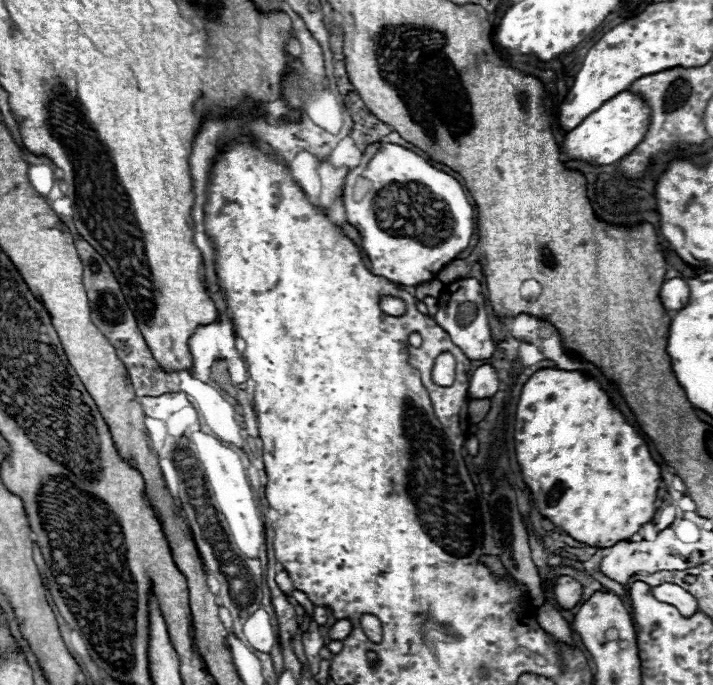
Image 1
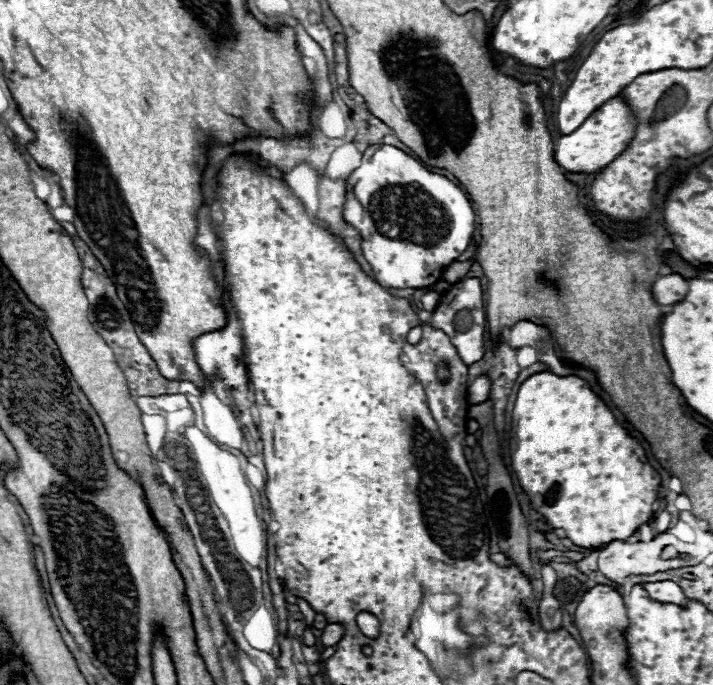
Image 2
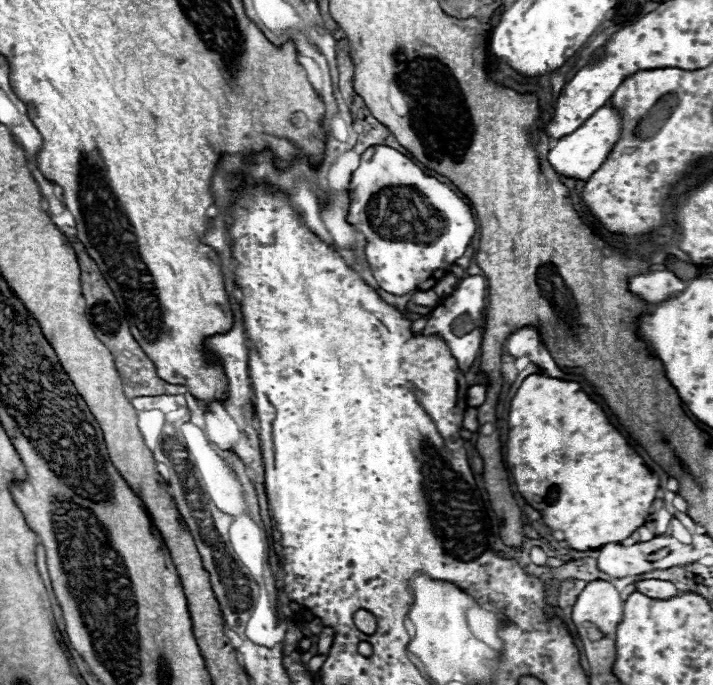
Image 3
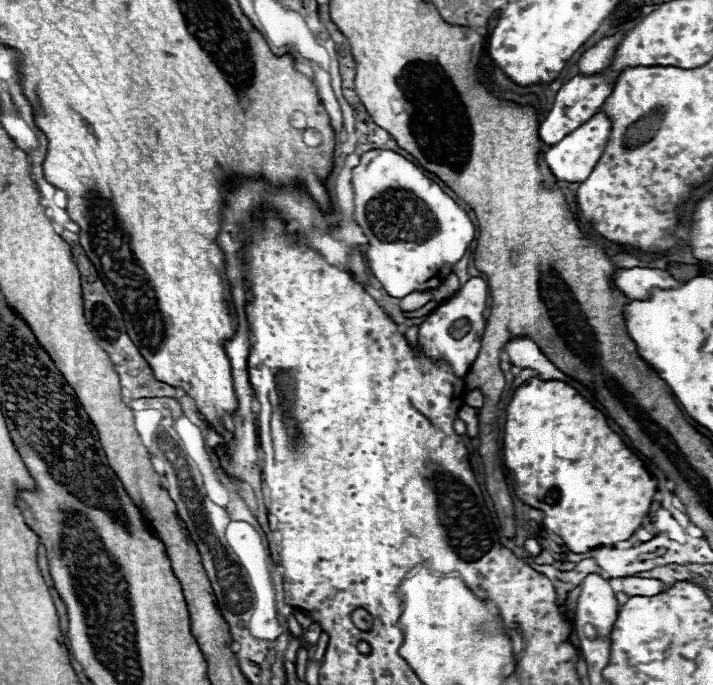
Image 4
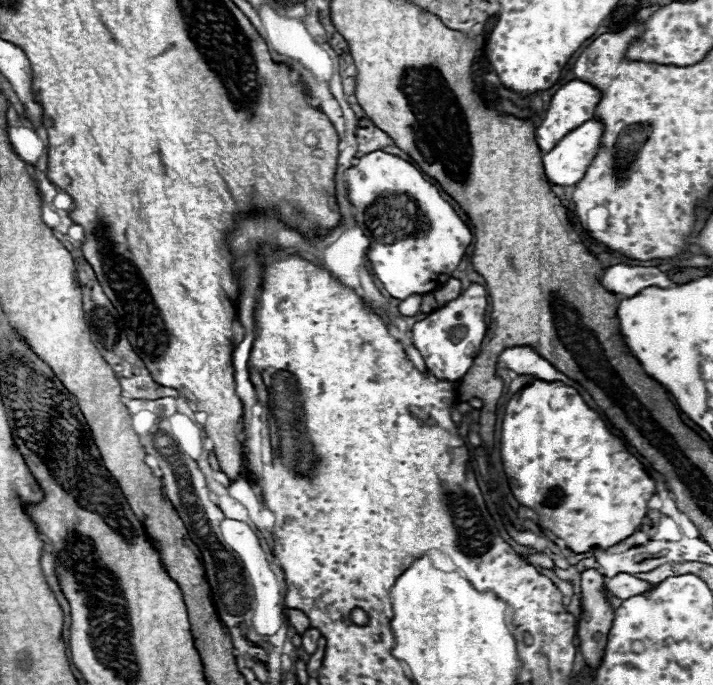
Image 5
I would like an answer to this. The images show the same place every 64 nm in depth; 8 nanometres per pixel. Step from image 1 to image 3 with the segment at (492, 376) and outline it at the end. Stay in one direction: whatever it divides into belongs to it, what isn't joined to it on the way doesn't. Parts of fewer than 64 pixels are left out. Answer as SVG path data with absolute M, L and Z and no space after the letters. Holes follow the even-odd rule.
M474 384L474 386L468 388L468 392L466 392L466 402L468 402L470 406L474 406L474 408L476 408L476 406L482 406L484 400L486 400L486 386Z

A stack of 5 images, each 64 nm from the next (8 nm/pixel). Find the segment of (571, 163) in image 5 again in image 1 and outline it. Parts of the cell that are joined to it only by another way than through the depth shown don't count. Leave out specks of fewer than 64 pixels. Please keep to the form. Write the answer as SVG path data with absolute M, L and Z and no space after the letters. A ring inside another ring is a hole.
M628 90L620 92L620 96L606 100L580 126L576 126L572 132L566 134L562 142L562 152L570 160L582 160L592 166L612 164L620 160L624 154L628 154L644 138L646 128L648 128L648 116L650 116L650 110L638 96L634 96Z

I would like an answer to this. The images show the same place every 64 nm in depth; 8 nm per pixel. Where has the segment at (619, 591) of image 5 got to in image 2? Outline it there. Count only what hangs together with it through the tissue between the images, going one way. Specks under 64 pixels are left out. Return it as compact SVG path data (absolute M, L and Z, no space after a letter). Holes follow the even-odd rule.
M672 580L646 582L646 584L642 584L642 588L648 592L648 596L652 596L654 600L660 600L660 602L674 602L674 604L684 604L686 602L686 594Z

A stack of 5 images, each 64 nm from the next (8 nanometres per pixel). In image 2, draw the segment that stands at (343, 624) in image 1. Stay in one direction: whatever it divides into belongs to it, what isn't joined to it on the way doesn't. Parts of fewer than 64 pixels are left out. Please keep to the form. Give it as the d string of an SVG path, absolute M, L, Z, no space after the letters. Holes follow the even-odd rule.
M328 624L324 628L324 632L322 632L322 638L320 638L322 648L334 646L342 638L342 634L344 634L344 626L340 626L340 624Z

